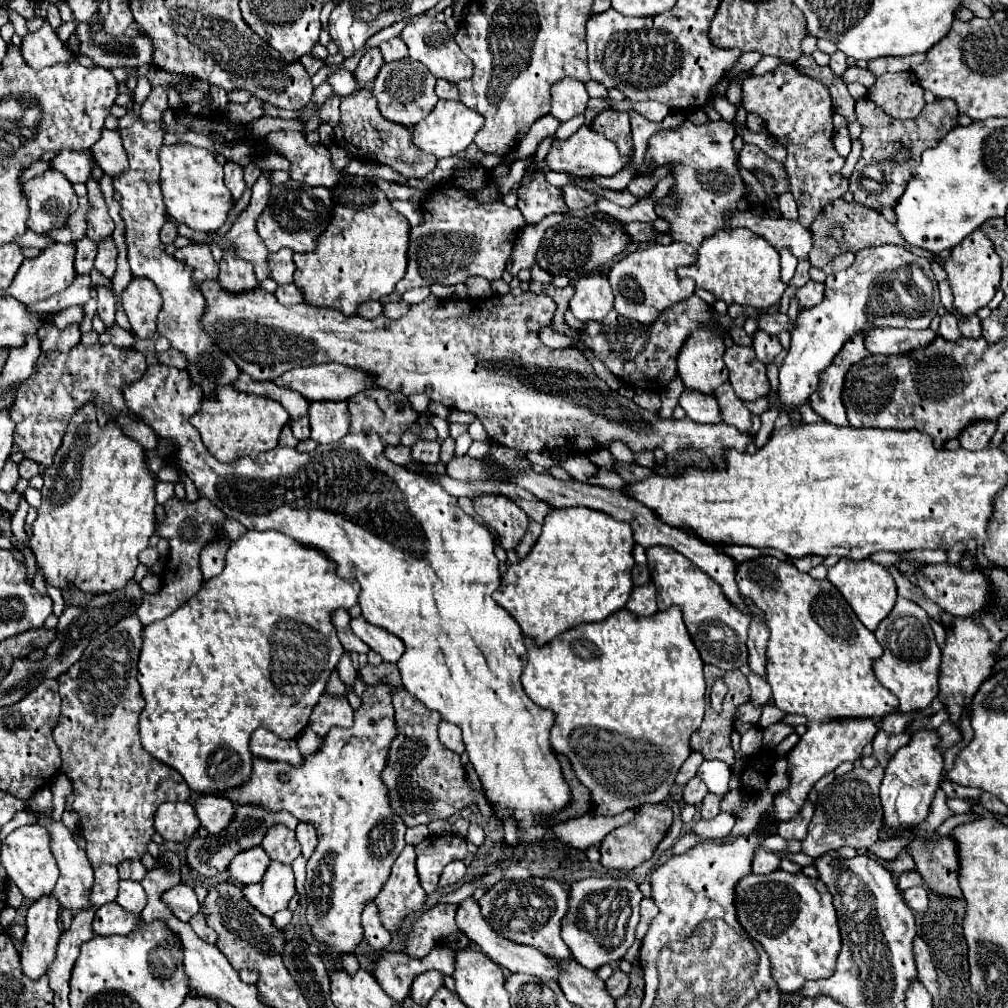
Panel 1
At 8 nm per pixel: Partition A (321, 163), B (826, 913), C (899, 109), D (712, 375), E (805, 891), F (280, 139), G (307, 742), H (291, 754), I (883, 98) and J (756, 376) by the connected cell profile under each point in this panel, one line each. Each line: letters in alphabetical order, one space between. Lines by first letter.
A F
B E
C I
D
G
H
J

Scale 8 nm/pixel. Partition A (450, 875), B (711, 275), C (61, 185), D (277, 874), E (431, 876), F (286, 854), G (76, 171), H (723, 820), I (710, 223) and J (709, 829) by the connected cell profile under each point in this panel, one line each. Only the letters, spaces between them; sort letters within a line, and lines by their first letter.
A
B
C
D
E
F
G
H J
I

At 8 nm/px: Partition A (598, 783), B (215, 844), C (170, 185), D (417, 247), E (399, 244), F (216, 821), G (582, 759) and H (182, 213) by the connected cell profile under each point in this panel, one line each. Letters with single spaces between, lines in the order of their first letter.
A G
B
C H
D
E
F

